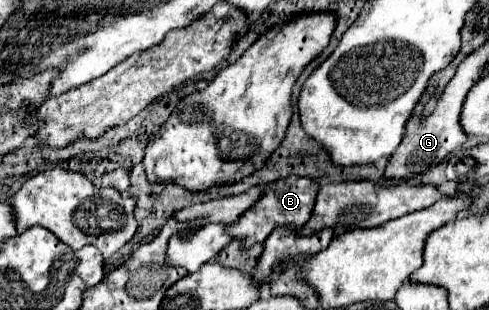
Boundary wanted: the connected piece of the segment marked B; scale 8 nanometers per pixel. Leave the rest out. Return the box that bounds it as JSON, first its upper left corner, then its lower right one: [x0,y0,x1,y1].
[229,175,319,247]

